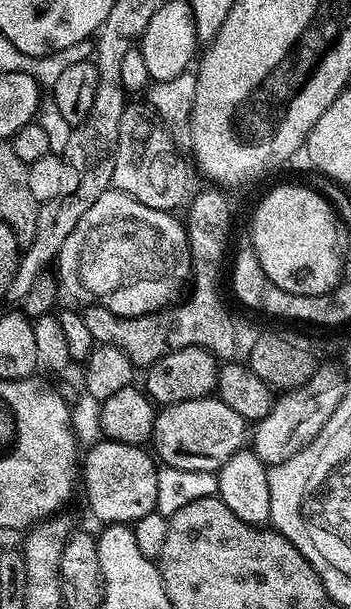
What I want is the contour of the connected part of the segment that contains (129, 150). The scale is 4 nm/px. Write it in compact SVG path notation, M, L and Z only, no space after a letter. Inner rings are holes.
M128 102L121 113L121 129L117 132L117 153L111 178L114 190L141 201L141 205L149 205L149 209L178 212L178 207L182 208L188 202L192 190L182 153L151 104Z

